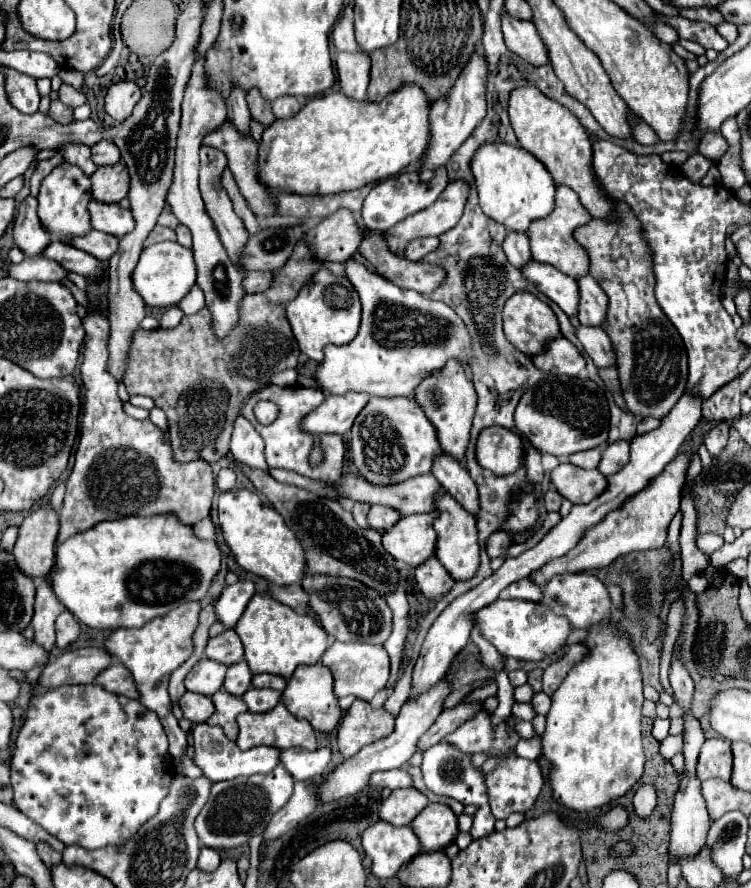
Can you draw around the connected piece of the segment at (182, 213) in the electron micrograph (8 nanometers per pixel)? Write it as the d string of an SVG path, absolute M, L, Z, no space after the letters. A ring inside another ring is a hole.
M204 56L200 60L196 60L194 68L192 68L192 76L186 84L186 90L184 90L184 102L182 102L182 122L180 122L180 134L178 134L178 146L176 146L176 166L174 166L174 182L172 182L172 188L168 192L168 204L174 212L174 216L180 220L180 224L184 224L190 232L192 232L192 238L194 238L194 246L192 246L192 252L194 252L194 262L196 262L196 268L198 268L198 286L204 290L206 294L206 306L210 308L212 312L212 318L214 318L214 330L216 330L216 336L218 338L224 338L238 322L238 304L242 302L244 298L244 288L240 284L240 270L228 260L228 254L218 238L218 232L214 228L214 222L212 218L208 216L206 208L204 208L204 202L200 198L200 190L198 190L198 150L202 146L202 138L210 132L210 130L216 130L224 120L226 120L226 100L220 96L220 92L212 90L210 84L208 84L208 76L206 76L206 70L204 70Z

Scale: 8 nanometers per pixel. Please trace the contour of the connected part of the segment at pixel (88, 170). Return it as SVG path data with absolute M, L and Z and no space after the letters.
M66 144L60 146L58 152L62 152L66 162L80 166L86 176L92 176L92 172L96 170L96 164L90 160L90 148L86 144Z

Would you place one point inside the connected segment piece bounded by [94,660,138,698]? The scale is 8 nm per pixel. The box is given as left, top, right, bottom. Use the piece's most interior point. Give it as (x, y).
(116, 678)

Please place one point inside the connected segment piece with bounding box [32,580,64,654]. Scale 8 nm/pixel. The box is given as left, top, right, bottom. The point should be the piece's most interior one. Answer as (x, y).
(46, 609)

